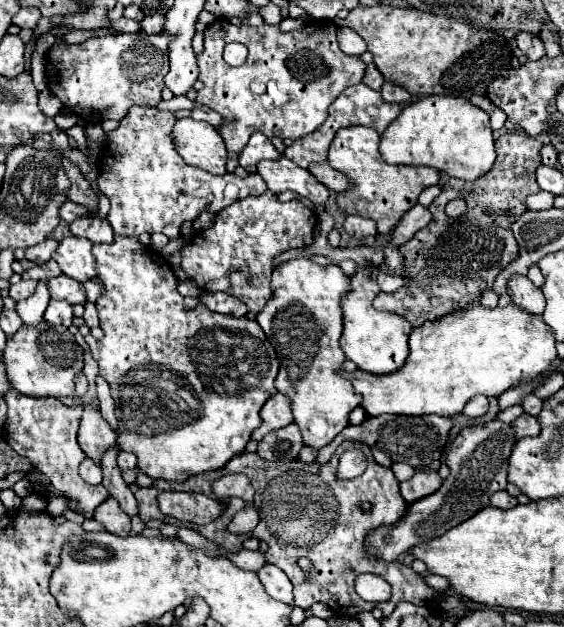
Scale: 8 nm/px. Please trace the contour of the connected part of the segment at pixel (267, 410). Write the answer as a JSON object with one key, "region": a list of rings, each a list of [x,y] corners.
{"region":[[[276,393],[272,395],[266,405],[262,407],[260,411],[260,417],[262,417],[262,425],[252,433],[252,439],[260,441],[266,433],[274,431],[274,429],[282,429],[286,425],[290,425],[294,419],[292,419],[292,401],[288,397],[284,397],[282,393]]]}

